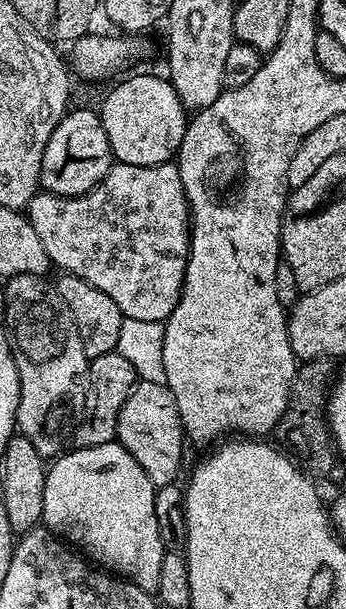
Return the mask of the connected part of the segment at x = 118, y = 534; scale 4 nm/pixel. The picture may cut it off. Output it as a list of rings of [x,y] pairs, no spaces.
[[[112,442],[88,448],[72,447],[52,464],[55,465],[47,468],[45,478],[45,510],[42,518],[45,527],[72,549],[82,553],[88,561],[128,580],[141,590],[157,593],[157,578],[161,578],[161,558],[165,549],[161,542],[161,530],[157,530],[157,514],[153,510],[156,487],[149,482],[149,474],[141,470],[137,458],[133,458],[125,446]]]

